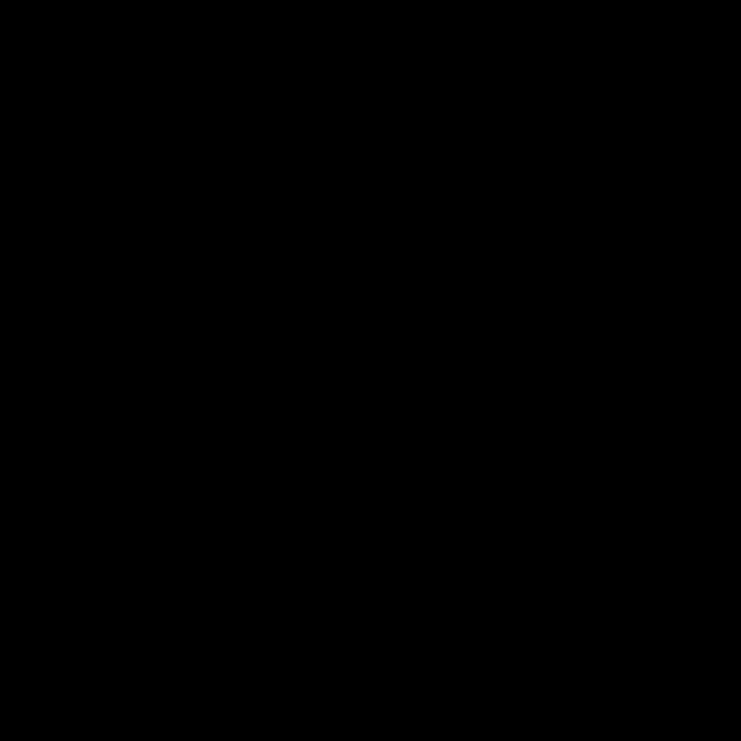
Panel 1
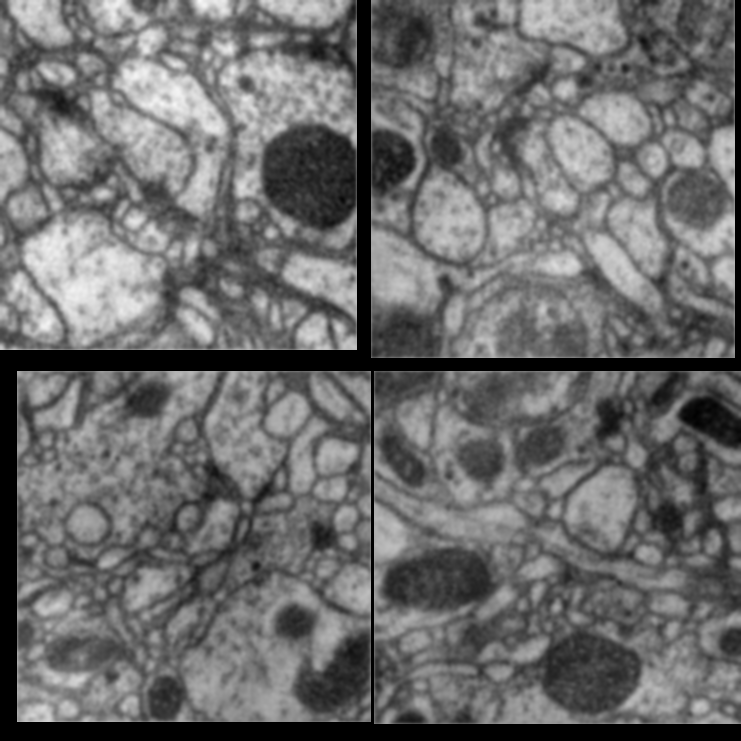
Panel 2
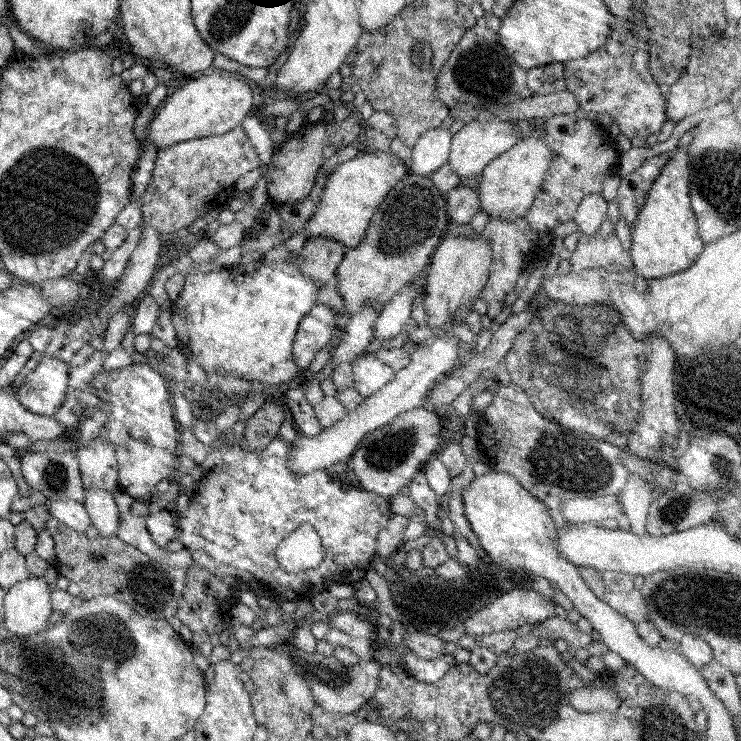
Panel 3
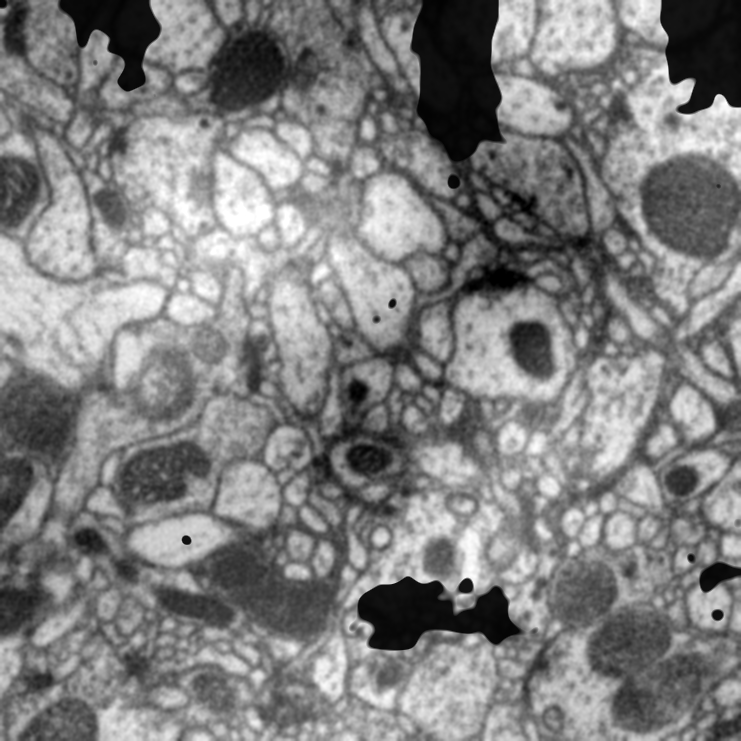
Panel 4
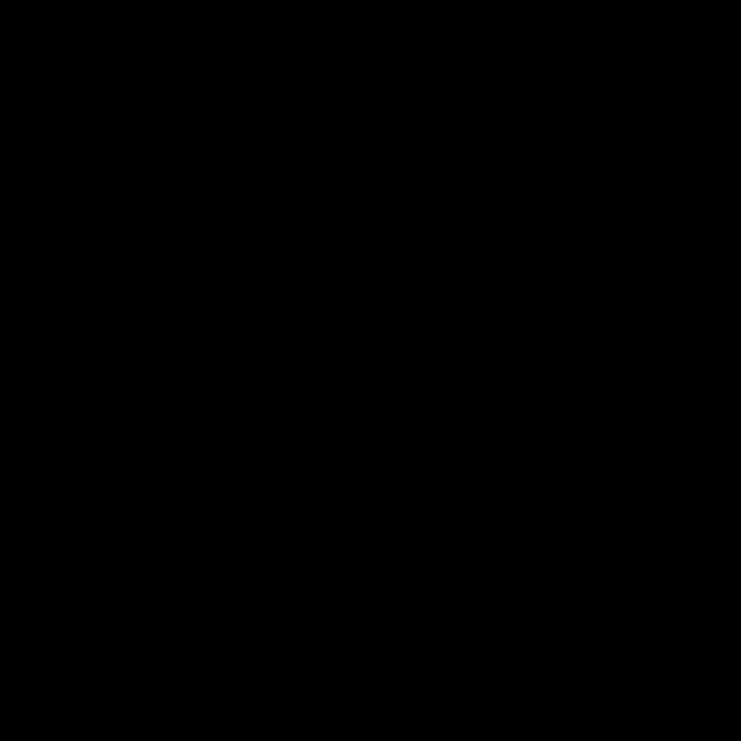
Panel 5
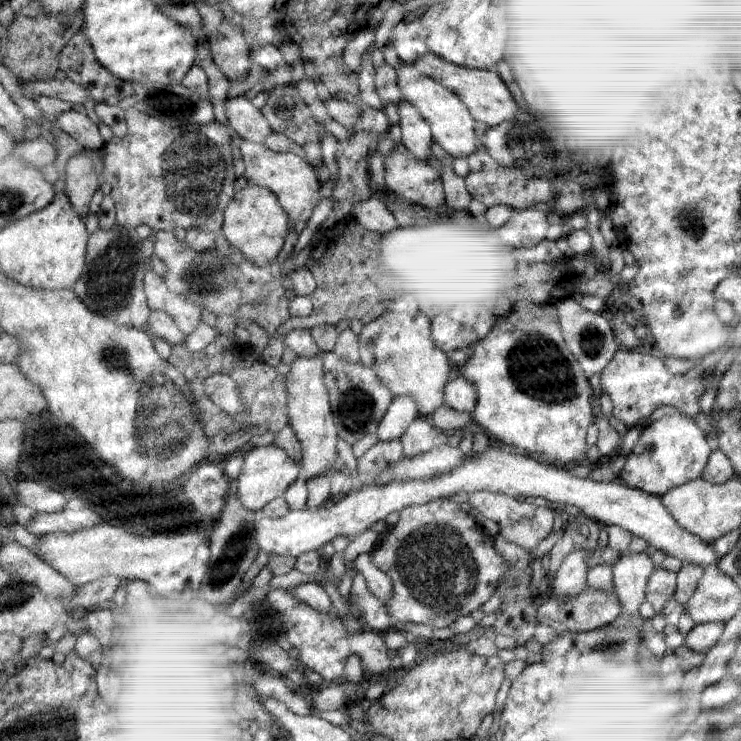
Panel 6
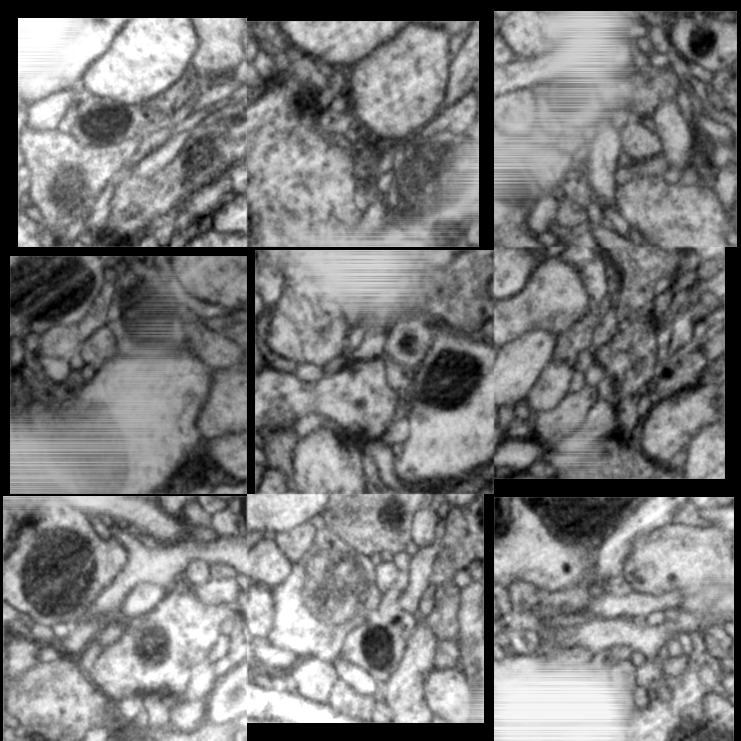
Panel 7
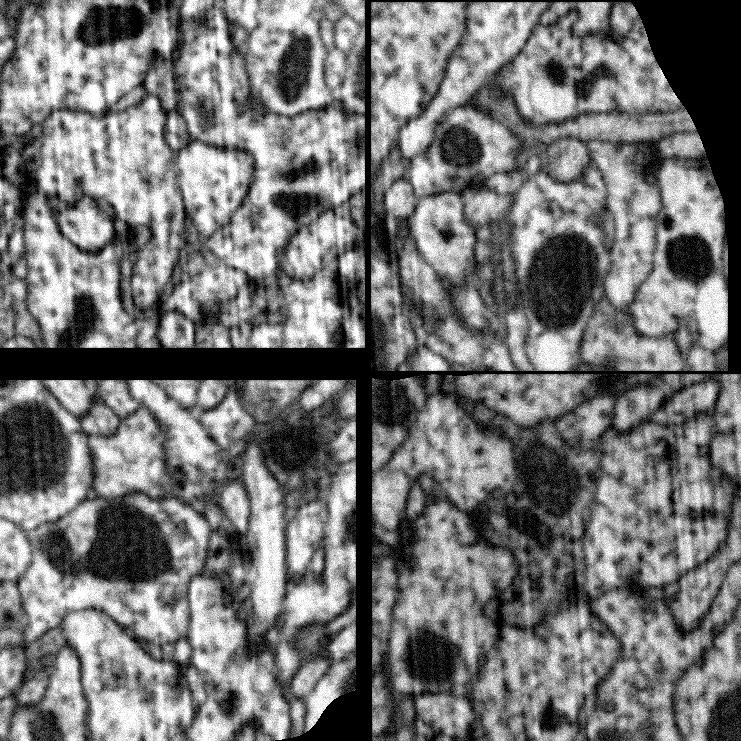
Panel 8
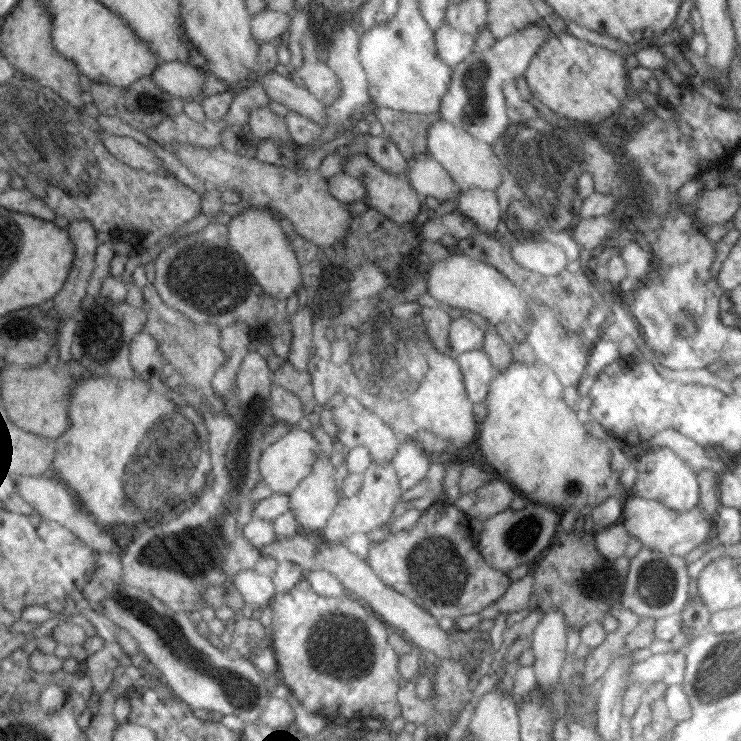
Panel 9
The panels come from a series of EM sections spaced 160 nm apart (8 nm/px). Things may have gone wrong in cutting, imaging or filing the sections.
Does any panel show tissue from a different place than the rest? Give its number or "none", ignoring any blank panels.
8

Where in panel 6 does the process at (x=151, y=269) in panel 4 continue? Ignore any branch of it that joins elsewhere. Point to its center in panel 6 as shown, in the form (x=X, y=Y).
(x=160, y=297)

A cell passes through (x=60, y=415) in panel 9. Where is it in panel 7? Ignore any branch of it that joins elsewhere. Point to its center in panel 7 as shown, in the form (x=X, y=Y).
(x=238, y=401)

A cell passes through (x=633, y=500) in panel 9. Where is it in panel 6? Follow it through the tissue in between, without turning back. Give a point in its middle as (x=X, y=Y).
(x=709, y=511)

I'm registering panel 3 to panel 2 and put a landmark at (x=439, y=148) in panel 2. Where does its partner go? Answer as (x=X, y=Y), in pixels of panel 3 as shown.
(x=665, y=161)

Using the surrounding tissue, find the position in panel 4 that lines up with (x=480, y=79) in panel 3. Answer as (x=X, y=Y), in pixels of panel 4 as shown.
(x=260, y=79)

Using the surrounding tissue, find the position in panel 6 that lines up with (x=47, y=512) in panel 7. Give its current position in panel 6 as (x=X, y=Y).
(x=448, y=510)

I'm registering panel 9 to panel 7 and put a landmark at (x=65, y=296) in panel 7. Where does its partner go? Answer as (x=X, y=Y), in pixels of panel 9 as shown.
(x=190, y=288)

